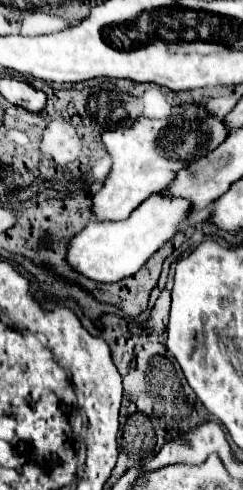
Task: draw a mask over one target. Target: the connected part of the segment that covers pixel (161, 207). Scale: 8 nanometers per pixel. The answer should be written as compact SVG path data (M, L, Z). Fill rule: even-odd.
M153 193L125 221L89 221L67 247L67 261L85 277L99 283L115 283L139 271L139 267L165 243L169 243L191 217L191 203L183 197Z

